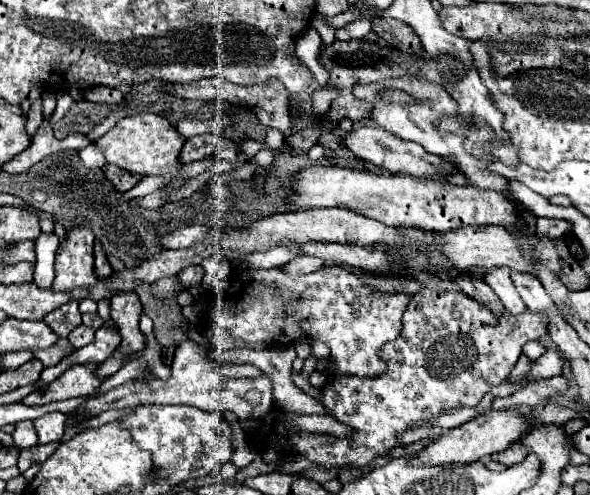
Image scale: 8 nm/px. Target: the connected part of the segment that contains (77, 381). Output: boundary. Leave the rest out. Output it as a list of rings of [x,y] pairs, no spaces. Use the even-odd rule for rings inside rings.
[[[80,364],[80,366],[72,366],[70,370],[66,370],[64,374],[60,374],[50,388],[44,391],[34,391],[24,400],[22,404],[26,406],[41,406],[56,400],[68,400],[68,398],[76,398],[76,396],[88,396],[92,394],[98,386],[100,386],[100,378],[94,374],[96,364]]]

